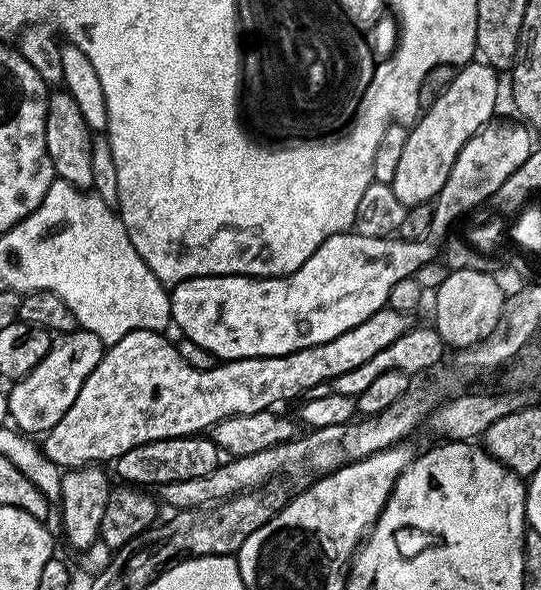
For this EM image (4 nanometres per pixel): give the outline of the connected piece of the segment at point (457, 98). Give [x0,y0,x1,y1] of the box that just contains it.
[390,60,500,208]

